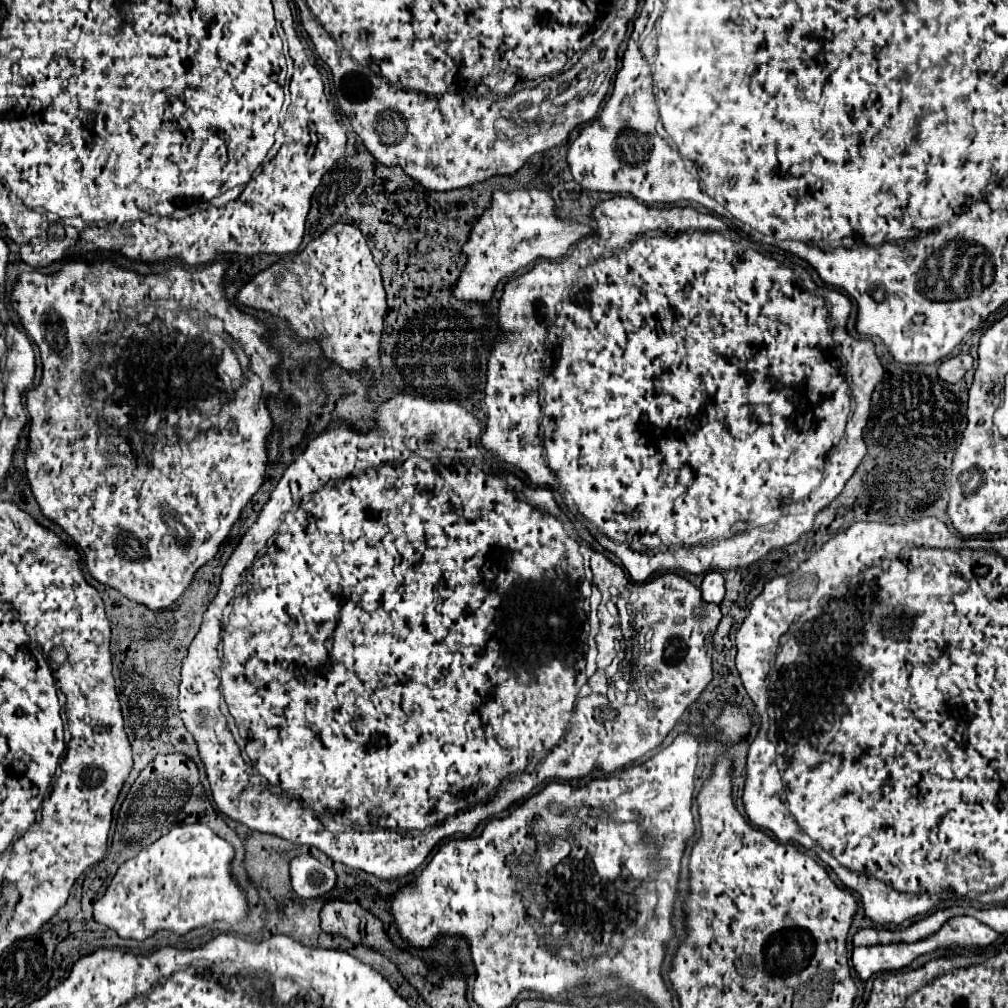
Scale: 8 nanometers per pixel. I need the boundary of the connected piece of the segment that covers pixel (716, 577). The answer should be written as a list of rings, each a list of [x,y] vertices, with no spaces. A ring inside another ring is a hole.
[[[711,571],[705,575],[703,585],[701,585],[701,593],[703,593],[703,601],[713,603],[713,605],[721,605],[723,597],[725,597],[725,585],[723,585],[723,575],[717,571]]]

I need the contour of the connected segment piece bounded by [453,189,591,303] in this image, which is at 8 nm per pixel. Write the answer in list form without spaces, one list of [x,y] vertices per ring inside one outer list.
[[[517,189],[513,193],[495,191],[491,209],[485,211],[471,229],[471,239],[463,247],[467,255],[467,265],[453,287],[457,299],[475,299],[487,303],[493,295],[495,285],[515,273],[517,269],[527,267],[535,259],[557,259],[569,251],[573,243],[583,239],[591,227],[587,225],[569,225],[555,217],[553,199],[547,191],[541,189]]]

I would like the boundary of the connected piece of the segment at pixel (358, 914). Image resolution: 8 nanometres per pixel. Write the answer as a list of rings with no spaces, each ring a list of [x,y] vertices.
[[[329,901],[321,909],[321,931],[329,935],[341,935],[347,939],[359,937],[361,919],[367,911],[357,903],[345,901]]]

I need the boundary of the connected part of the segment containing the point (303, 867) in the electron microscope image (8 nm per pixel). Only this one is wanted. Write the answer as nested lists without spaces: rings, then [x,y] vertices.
[[[297,855],[291,861],[291,885],[299,897],[323,897],[337,887],[337,873],[311,855]]]

